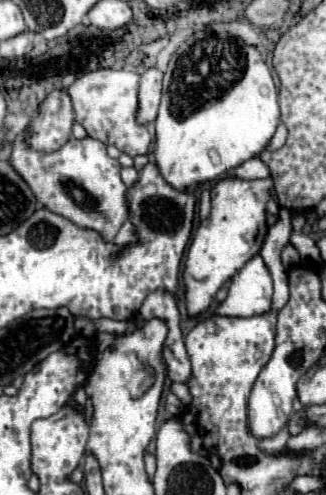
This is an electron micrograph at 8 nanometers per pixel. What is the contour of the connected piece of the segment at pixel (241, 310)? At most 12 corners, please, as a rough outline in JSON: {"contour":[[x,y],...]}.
{"contour":[[261,255],[229,285],[217,315],[271,309],[273,281]]}

